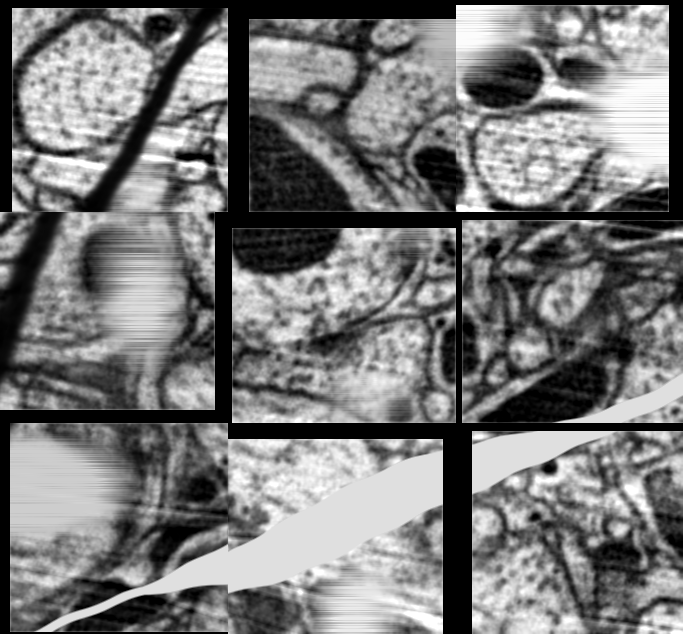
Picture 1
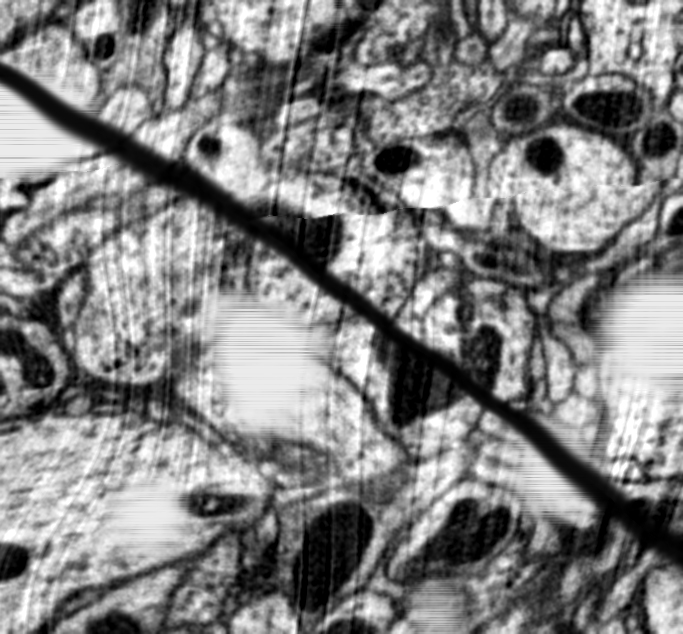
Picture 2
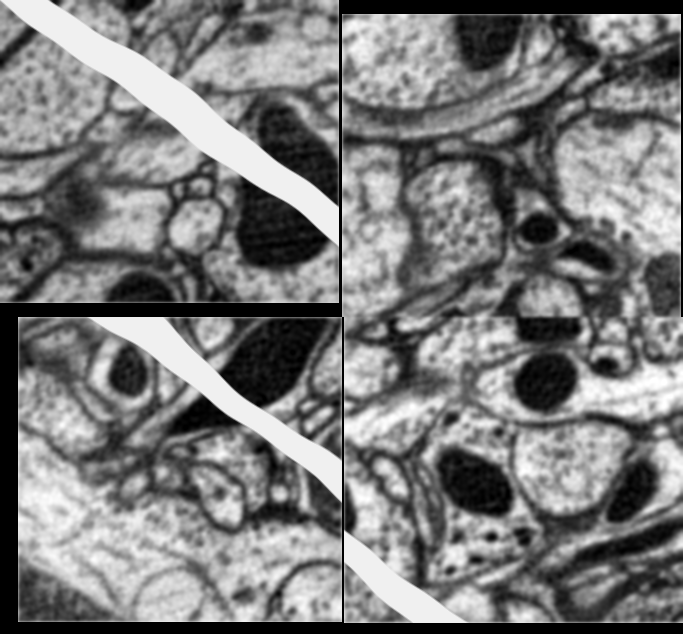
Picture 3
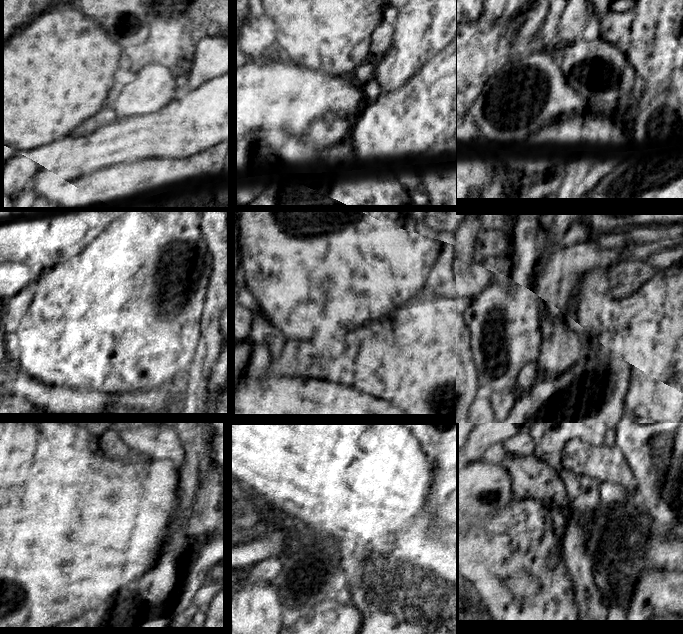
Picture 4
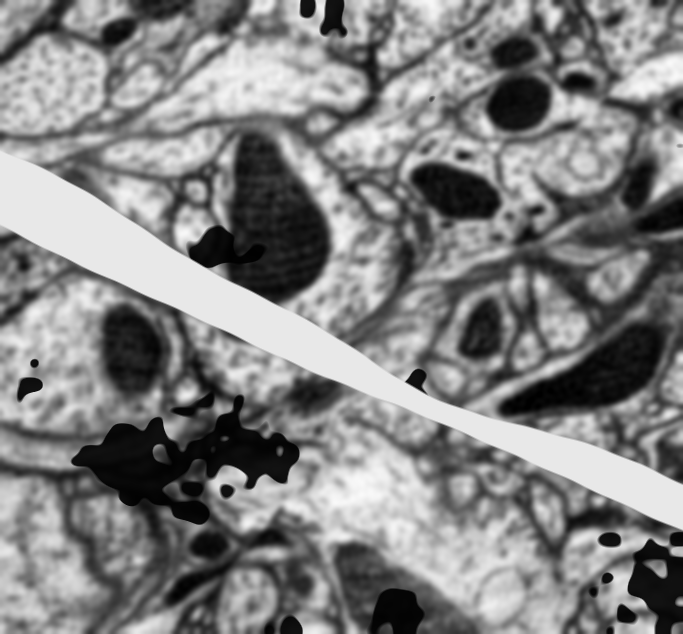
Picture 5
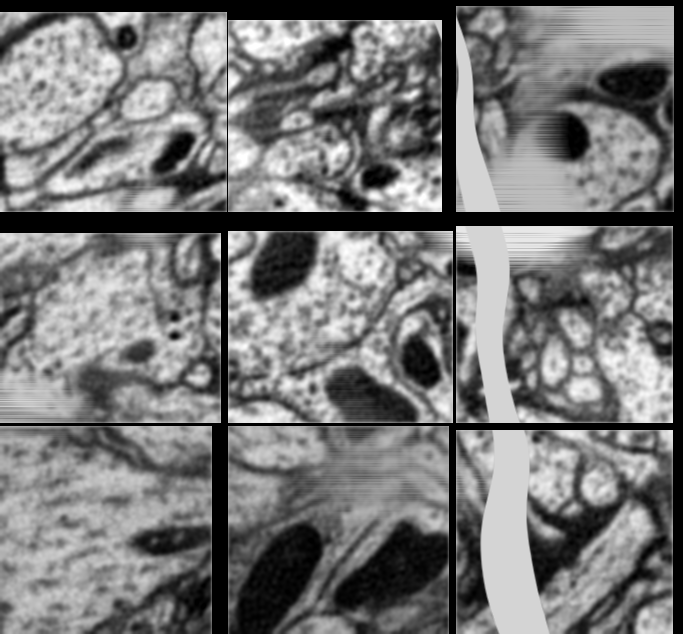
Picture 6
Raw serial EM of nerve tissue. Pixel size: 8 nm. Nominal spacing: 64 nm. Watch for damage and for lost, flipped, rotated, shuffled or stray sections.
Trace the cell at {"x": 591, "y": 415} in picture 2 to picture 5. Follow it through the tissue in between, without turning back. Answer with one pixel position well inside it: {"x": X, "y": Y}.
{"x": 562, "y": 322}

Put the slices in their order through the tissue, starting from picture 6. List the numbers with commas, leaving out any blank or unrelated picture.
6, 2, 4, 1, 5, 3

